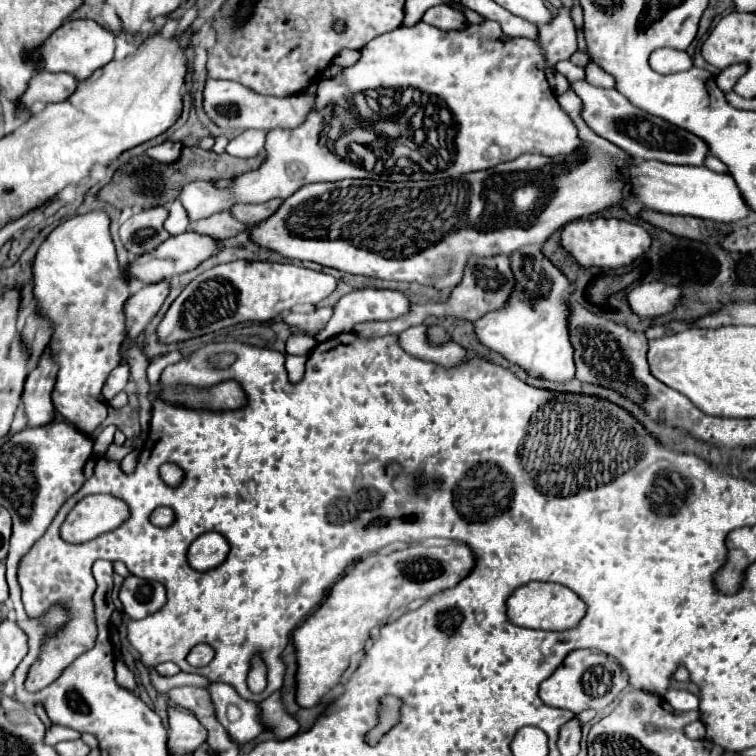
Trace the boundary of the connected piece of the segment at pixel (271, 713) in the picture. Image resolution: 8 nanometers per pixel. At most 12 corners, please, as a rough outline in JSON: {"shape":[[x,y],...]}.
{"shape":[[281,691],[261,703],[263,721],[281,739],[299,731],[297,719],[287,713]]}

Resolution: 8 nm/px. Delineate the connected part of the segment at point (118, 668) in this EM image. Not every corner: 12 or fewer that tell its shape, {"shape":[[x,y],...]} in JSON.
{"shape":[[123,657],[115,661],[117,683],[135,689],[135,675]]}

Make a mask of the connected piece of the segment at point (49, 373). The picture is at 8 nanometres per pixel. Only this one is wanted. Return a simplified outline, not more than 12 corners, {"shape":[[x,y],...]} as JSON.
{"shape":[[45,347],[29,373],[23,403],[29,425],[53,421],[59,365]]}

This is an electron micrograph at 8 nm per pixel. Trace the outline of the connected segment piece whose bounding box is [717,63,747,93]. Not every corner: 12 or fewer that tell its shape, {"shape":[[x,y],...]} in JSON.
{"shape":[[743,63],[721,71],[717,85],[723,93],[731,91],[735,81],[745,73]]}

